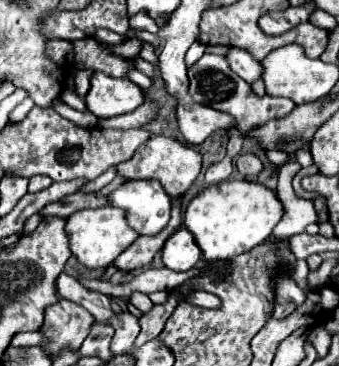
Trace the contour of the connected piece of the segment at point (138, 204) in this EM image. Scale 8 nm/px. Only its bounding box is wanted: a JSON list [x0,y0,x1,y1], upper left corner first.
[110,180,172,236]

